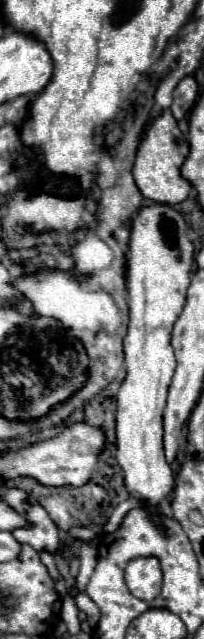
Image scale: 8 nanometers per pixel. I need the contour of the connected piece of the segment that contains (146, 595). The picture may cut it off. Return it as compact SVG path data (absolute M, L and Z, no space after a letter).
M137 558L125 566L125 584L129 592L145 602L151 602L161 592L161 566L155 558Z

